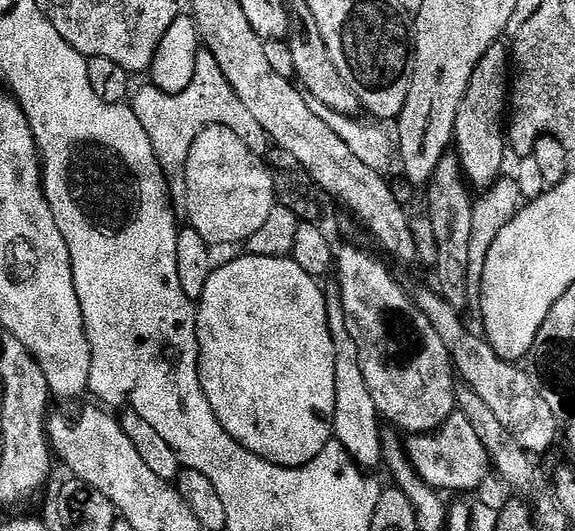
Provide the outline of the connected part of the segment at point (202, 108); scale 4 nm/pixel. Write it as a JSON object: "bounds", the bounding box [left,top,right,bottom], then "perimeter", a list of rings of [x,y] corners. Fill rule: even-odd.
{"bounds":[130,48,270,215],"perimeter":[[[201,48],[196,66],[194,79],[190,79],[190,87],[186,91],[167,93],[158,86],[145,83],[131,94],[130,108],[134,115],[138,115],[138,123],[142,123],[146,135],[150,135],[150,143],[156,152],[158,163],[164,169],[168,178],[168,194],[172,196],[172,207],[177,214],[184,215],[188,212],[188,192],[186,191],[186,159],[190,155],[190,147],[194,147],[194,139],[206,131],[206,127],[221,125],[230,127],[250,147],[250,151],[261,155],[267,154],[270,148],[267,131],[250,115],[249,109],[242,104],[242,99],[234,95],[234,87],[222,75],[222,67],[218,67],[218,59],[209,49]]]}

